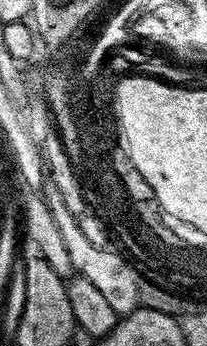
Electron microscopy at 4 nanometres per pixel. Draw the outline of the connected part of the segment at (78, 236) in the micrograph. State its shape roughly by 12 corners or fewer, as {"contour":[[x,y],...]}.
{"contour":[[59,189],[47,202],[74,272],[119,317],[140,301],[138,268],[120,250],[94,246]]}

